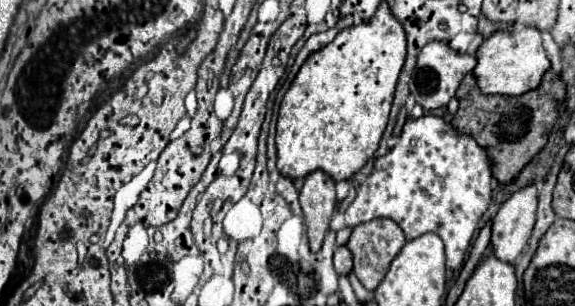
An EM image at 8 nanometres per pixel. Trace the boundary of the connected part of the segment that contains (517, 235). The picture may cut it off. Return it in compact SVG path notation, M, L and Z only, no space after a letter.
M528 184L514 192L498 210L492 224L492 250L504 262L514 262L536 224L538 190Z

